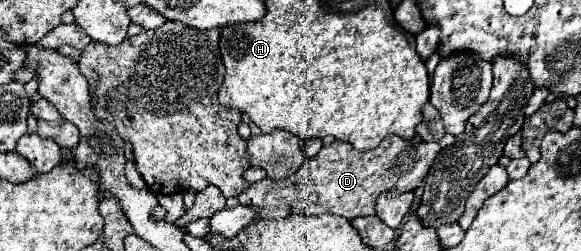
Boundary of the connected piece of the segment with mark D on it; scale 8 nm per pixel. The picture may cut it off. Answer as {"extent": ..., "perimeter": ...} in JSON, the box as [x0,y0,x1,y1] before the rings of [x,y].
{"extent":[238,135,442,221],"perimeter":[[[394,135],[386,137],[372,151],[356,151],[344,141],[334,141],[330,147],[322,147],[320,153],[308,159],[294,175],[280,181],[266,177],[252,183],[244,193],[238,195],[238,201],[242,205],[260,207],[260,215],[256,215],[256,219],[334,213],[352,221],[356,217],[374,215],[376,197],[388,189],[414,191],[428,175],[428,169],[440,149],[442,147],[438,143],[426,143],[418,135],[414,135],[410,141],[402,141]]]}

